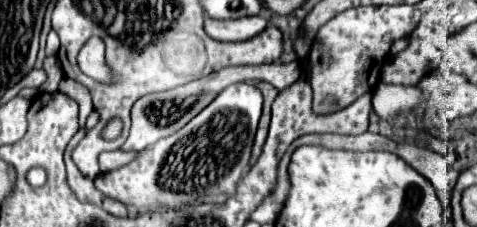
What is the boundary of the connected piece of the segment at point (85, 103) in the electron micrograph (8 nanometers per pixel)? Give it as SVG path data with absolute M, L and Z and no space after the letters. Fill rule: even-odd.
M64 78L62 84L70 84L70 96L72 96L72 98L78 102L78 106L80 106L80 126L84 128L86 118L88 118L88 114L92 112L92 98L90 98L90 92L88 92L82 84L78 84L78 82L70 80L70 78Z

